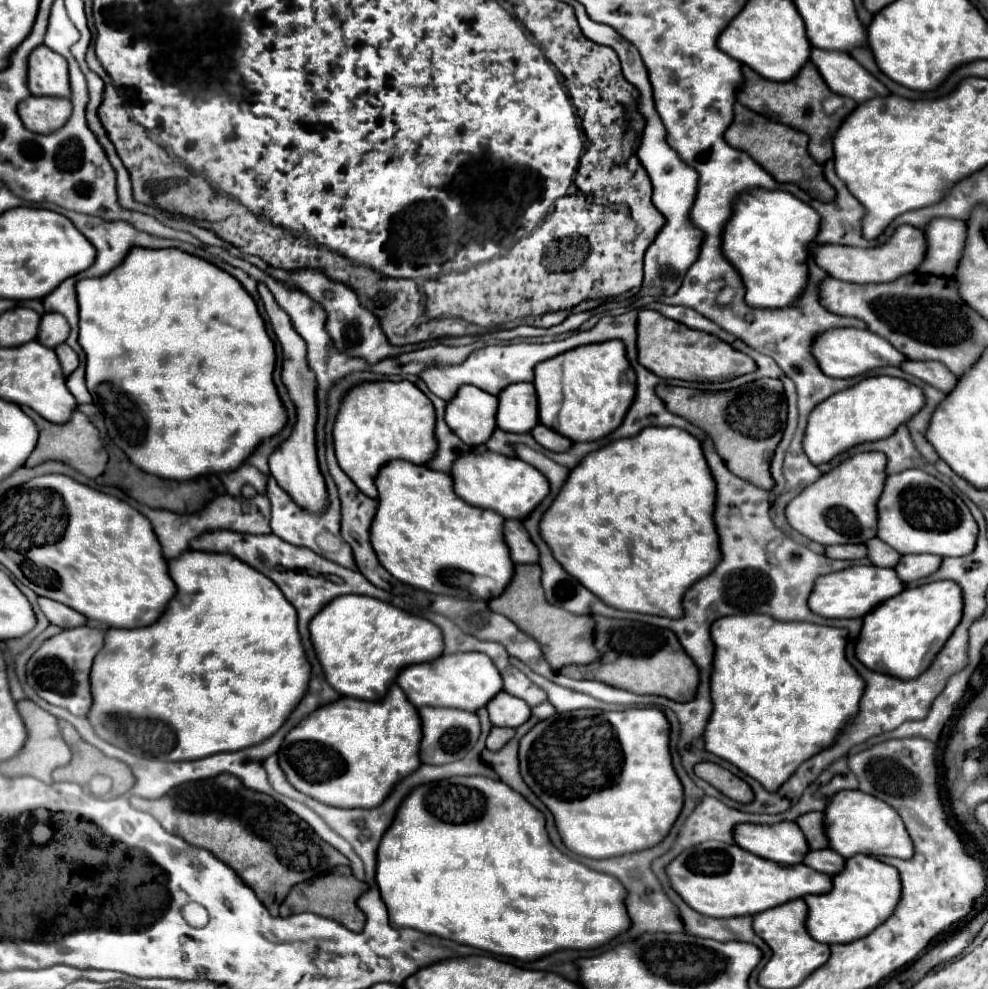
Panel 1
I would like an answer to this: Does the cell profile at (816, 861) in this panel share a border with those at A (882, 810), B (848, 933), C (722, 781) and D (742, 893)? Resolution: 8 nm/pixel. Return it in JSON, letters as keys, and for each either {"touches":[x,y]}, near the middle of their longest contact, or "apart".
{"A":{"touches":[836,852]},"B":{"touches":[841,870]},"C":"apart","D":{"touches":[816,869]}}

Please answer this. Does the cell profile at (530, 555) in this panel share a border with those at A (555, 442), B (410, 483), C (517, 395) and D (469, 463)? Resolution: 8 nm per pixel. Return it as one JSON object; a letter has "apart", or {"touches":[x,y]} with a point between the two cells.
{"A":"apart","B":{"touches":[504,543]},"C":"apart","D":{"touches":[513,518]}}

